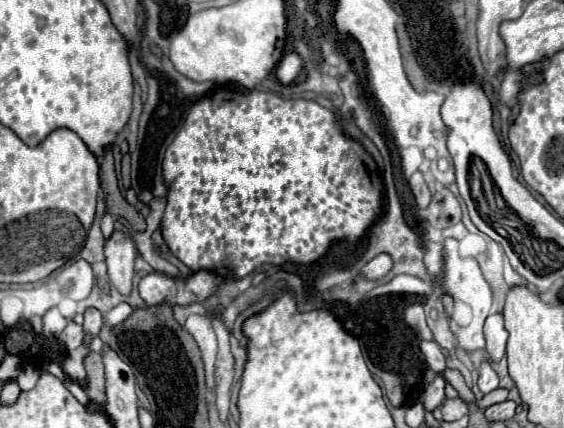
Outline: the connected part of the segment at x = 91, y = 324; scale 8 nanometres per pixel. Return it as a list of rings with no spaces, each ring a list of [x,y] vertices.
[[[87,308],[85,310],[85,322],[83,322],[83,328],[85,328],[87,336],[99,334],[101,326],[103,326],[103,314],[97,308]]]

